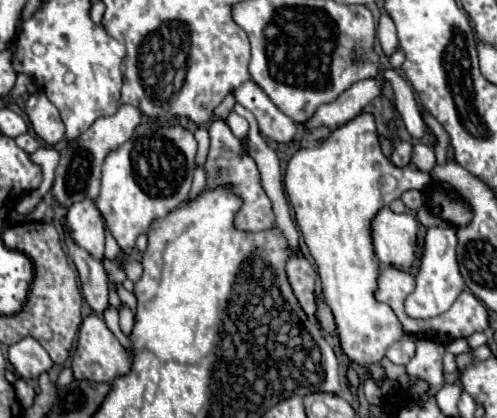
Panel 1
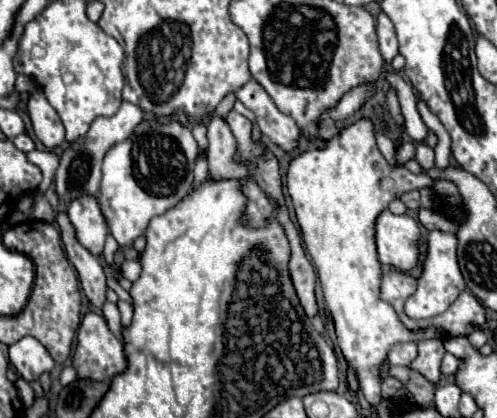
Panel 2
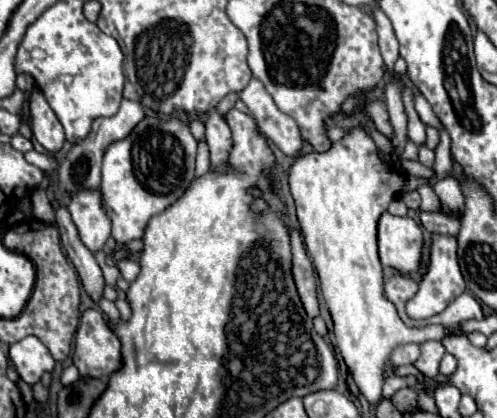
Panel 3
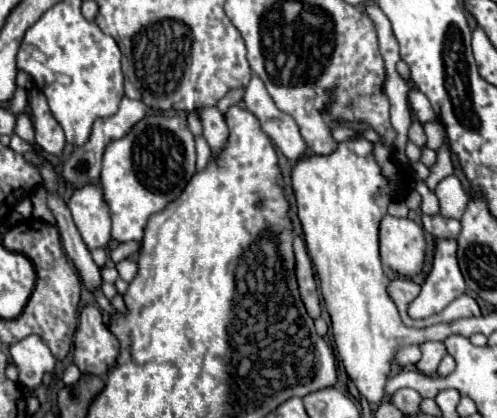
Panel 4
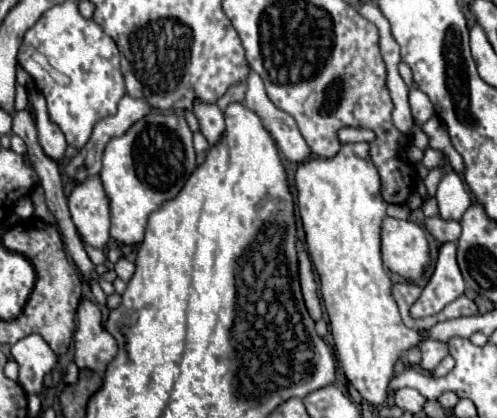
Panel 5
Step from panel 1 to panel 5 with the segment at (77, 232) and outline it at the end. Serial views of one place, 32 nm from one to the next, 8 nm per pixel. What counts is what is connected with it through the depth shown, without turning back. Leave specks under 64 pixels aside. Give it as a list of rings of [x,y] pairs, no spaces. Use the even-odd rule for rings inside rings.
[[[96,178],[76,186],[68,198],[68,208],[82,240],[92,248],[104,248],[110,240],[110,210],[102,182]]]

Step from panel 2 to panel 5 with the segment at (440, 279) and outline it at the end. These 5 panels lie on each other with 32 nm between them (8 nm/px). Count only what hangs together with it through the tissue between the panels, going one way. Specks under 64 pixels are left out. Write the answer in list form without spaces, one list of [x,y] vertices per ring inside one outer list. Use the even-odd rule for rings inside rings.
[[[442,242],[434,272],[428,284],[424,286],[420,298],[412,304],[410,316],[424,318],[424,316],[438,314],[444,306],[454,302],[462,294],[464,294],[464,278],[456,262],[456,244]]]

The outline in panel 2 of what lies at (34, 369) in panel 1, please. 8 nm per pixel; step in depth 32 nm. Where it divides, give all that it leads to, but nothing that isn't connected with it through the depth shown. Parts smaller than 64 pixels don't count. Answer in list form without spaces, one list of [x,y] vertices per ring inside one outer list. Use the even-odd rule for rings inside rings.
[[[24,336],[10,346],[10,362],[26,382],[38,380],[42,372],[50,372],[54,368],[54,360],[48,350],[32,336]]]

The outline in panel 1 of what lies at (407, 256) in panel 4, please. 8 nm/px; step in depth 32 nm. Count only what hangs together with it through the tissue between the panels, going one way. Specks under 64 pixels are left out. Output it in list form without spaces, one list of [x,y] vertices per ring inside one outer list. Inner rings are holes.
[[[390,208],[378,210],[372,220],[374,254],[382,264],[410,268],[414,260],[418,224],[410,214],[396,214]]]

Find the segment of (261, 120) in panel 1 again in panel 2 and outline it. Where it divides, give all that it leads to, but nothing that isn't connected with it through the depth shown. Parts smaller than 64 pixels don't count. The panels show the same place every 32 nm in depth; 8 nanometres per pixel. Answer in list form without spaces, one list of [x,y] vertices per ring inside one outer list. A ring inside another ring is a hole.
[[[250,80],[246,82],[238,92],[236,92],[236,98],[248,108],[254,112],[256,116],[256,122],[260,126],[260,132],[264,136],[268,136],[274,144],[278,144],[280,148],[284,148],[286,152],[294,150],[296,144],[298,144],[298,138],[300,138],[300,128],[298,124],[282,114],[276,104],[272,102],[272,98],[266,94],[266,90],[256,82],[256,80]]]

